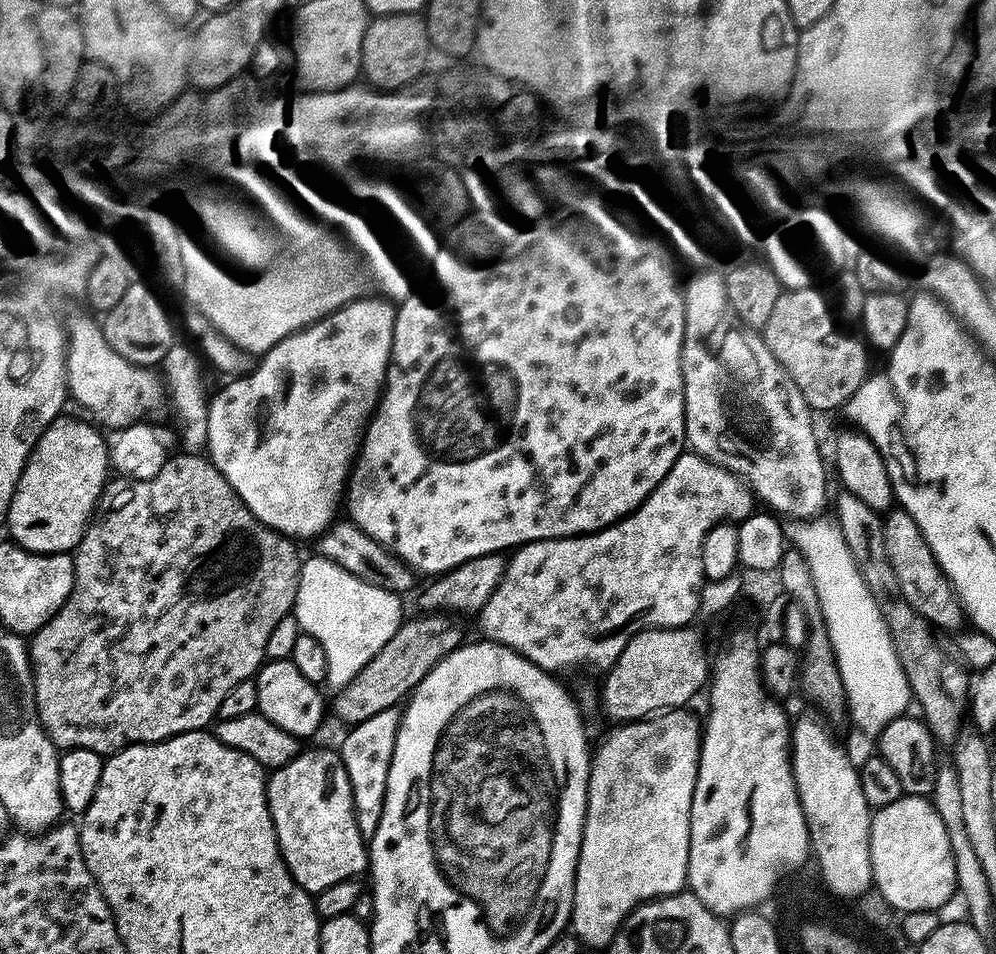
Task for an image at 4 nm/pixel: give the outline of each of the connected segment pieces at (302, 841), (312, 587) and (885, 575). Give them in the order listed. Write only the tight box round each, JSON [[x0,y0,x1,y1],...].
[[268,751,367,894],[286,554,402,682],[831,492,970,745]]

